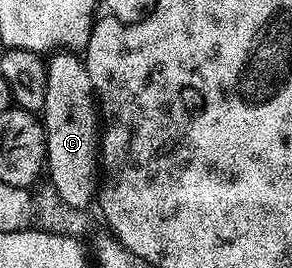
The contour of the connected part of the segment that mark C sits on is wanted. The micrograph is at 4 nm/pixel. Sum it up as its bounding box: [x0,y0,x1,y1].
[43,53,99,208]

